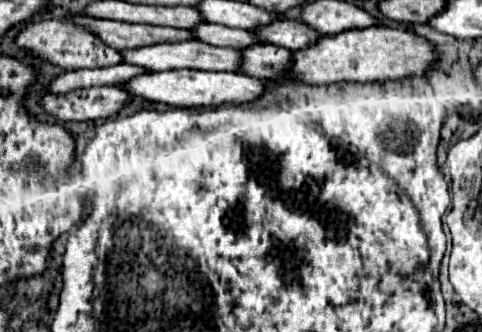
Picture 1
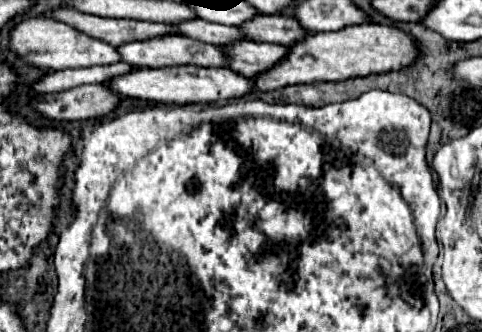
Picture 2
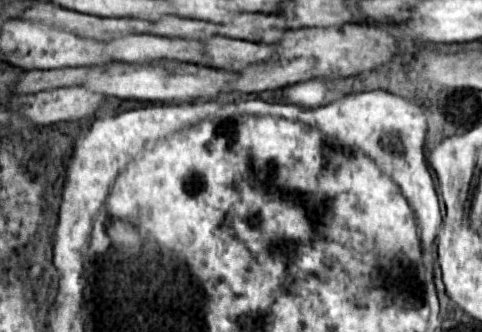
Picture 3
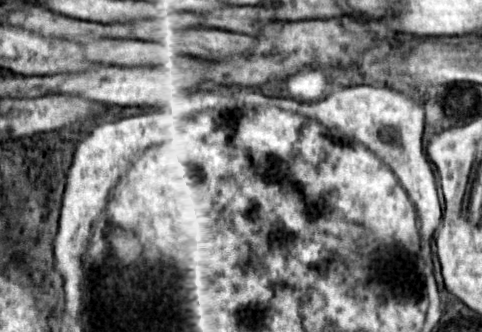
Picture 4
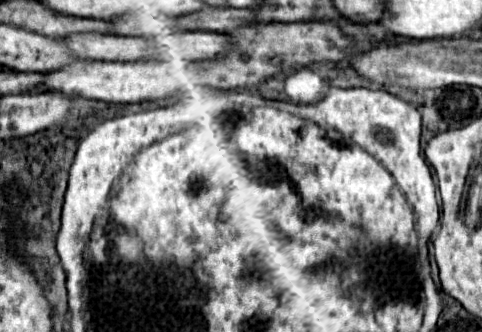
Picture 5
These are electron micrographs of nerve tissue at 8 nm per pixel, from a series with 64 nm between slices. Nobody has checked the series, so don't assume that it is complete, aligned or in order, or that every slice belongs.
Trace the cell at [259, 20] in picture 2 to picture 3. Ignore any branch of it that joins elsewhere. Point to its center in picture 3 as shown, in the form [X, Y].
[260, 29]

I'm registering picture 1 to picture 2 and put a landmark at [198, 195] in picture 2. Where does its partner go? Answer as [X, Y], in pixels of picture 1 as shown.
[205, 194]

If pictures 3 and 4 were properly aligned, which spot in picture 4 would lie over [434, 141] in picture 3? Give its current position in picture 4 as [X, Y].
[433, 134]

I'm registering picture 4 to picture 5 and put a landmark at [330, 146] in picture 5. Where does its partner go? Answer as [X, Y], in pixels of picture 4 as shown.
[332, 143]

